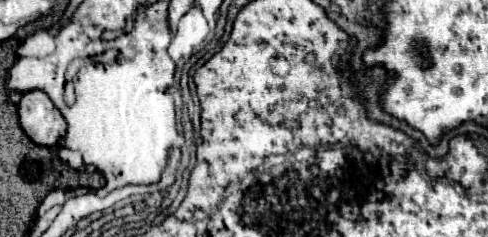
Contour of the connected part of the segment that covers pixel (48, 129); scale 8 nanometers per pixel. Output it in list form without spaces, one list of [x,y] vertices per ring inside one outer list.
[[[28,91],[22,95],[20,125],[36,145],[54,147],[66,135],[66,119],[44,91]]]

